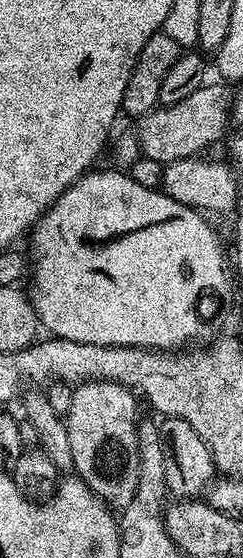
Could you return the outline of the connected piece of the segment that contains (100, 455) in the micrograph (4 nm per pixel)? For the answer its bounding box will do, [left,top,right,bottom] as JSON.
[66,381,138,508]

